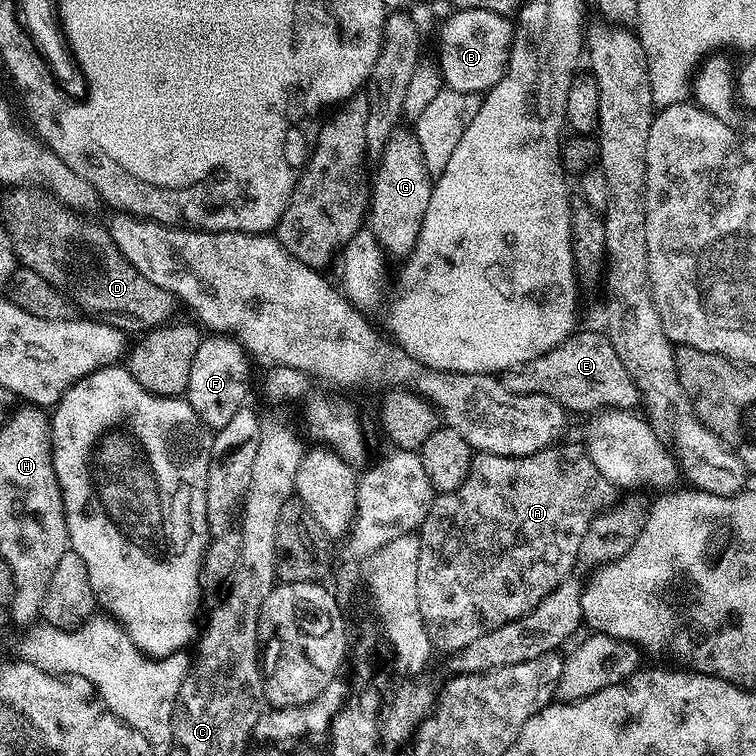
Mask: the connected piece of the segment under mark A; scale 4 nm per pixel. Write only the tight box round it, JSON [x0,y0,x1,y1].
[418,444,610,653]

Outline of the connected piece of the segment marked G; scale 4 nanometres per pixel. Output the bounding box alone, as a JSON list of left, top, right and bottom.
[366,126,434,254]

